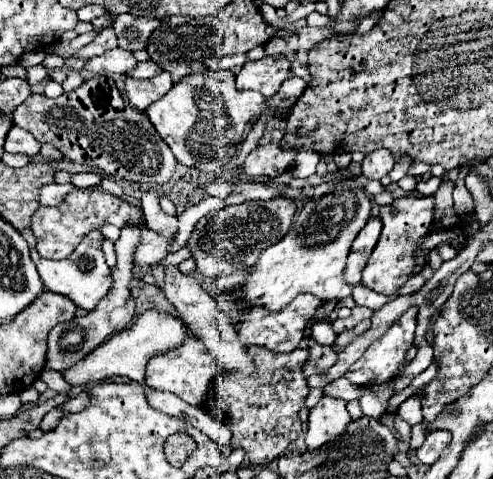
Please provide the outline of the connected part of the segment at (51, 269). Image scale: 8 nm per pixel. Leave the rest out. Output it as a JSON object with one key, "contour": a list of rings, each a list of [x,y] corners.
{"contour":[[[24,228],[20,234],[28,242],[32,260],[38,268],[38,274],[40,274],[44,286],[50,292],[58,292],[58,294],[70,298],[78,308],[84,308],[84,310],[94,310],[96,304],[108,294],[108,290],[112,286],[112,276],[110,276],[110,268],[106,264],[104,252],[102,252],[102,240],[104,240],[102,232],[92,230],[90,234],[86,234],[86,238],[76,246],[76,250],[66,260],[46,260],[46,258],[42,258],[36,252],[36,238],[34,238],[30,228]]]}

